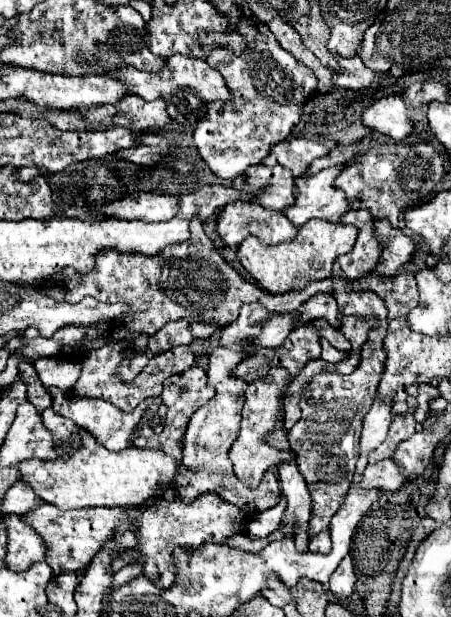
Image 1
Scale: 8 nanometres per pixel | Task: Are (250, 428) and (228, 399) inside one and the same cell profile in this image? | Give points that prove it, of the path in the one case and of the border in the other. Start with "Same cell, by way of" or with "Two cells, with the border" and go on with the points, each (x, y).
Two cells, with the border (248, 383), (244, 397), (239, 435), (235, 441), (232, 441), (232, 446), (228, 451), (233, 472), (243, 482)

